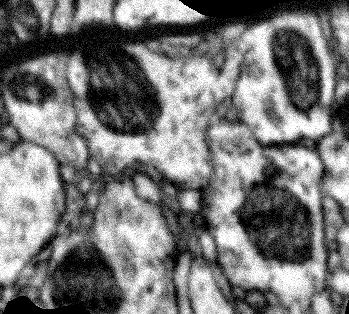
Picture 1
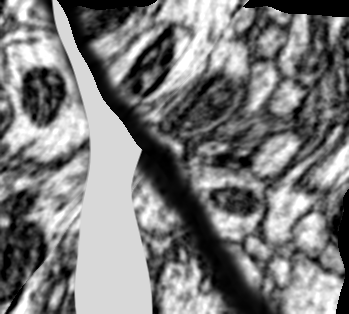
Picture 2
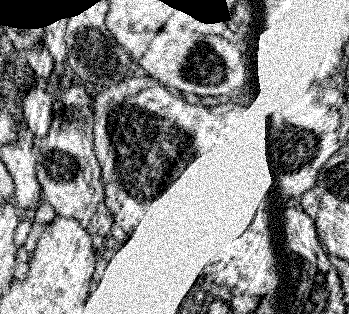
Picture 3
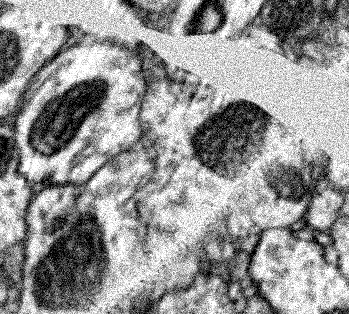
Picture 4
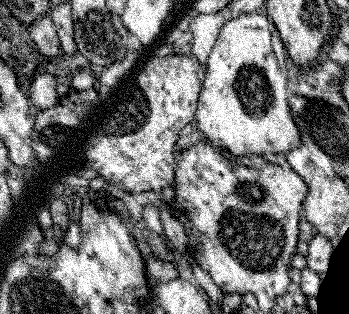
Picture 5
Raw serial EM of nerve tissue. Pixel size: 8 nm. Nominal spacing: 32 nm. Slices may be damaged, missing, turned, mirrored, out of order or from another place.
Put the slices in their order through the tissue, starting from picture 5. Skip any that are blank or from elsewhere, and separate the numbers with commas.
5, 2, 3, 1, 4

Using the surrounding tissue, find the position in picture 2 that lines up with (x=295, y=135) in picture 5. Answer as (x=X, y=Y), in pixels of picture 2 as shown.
(x=5, y=137)

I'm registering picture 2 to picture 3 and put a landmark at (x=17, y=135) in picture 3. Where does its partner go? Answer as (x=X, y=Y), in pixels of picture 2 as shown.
(x=293, y=183)

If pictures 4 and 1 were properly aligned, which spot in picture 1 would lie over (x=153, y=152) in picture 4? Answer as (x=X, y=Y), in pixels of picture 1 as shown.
(x=213, y=116)

